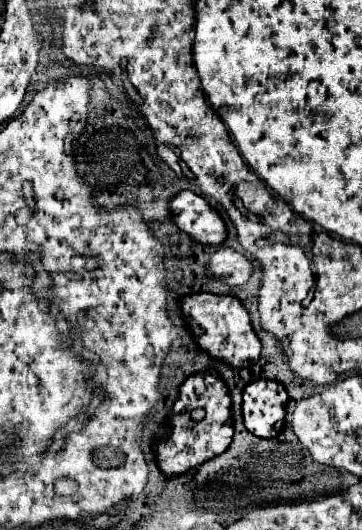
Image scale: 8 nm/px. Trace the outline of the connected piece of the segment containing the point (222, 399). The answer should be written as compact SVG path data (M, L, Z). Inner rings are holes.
M213 369L201 371L191 375L183 385L179 399L173 405L169 423L171 423L171 435L155 445L155 455L159 469L165 475L181 475L189 469L213 459L215 455L221 455L231 439L233 439L233 423L231 421L231 395L227 391L227 385L219 375L215 375ZM195 409L205 409L205 417L201 421L195 421L191 413Z

